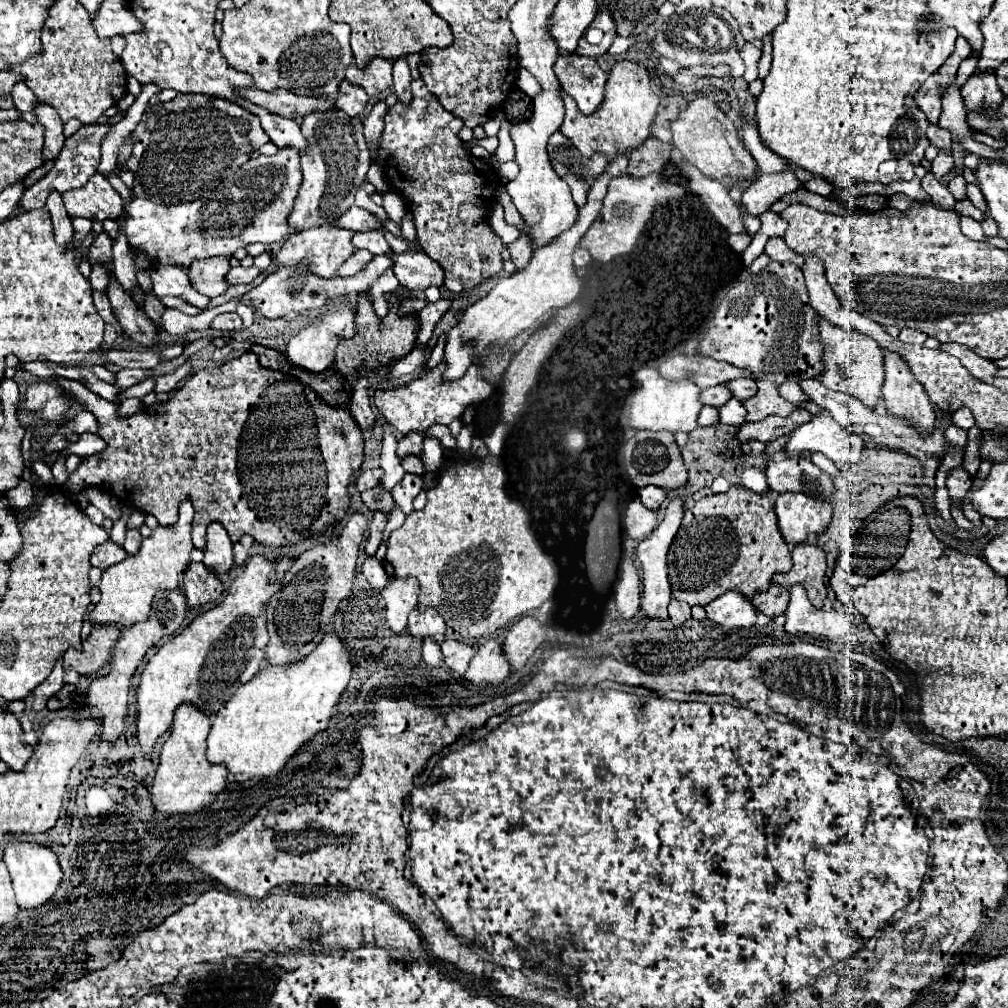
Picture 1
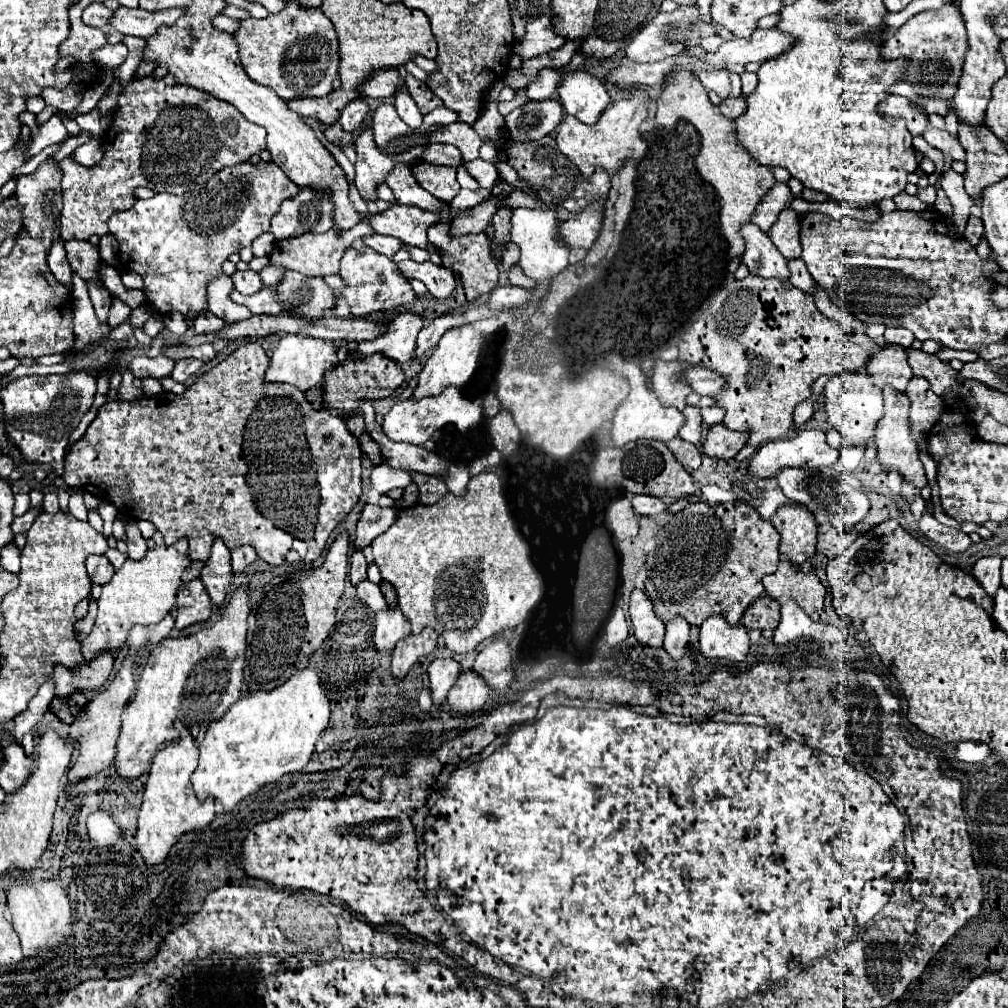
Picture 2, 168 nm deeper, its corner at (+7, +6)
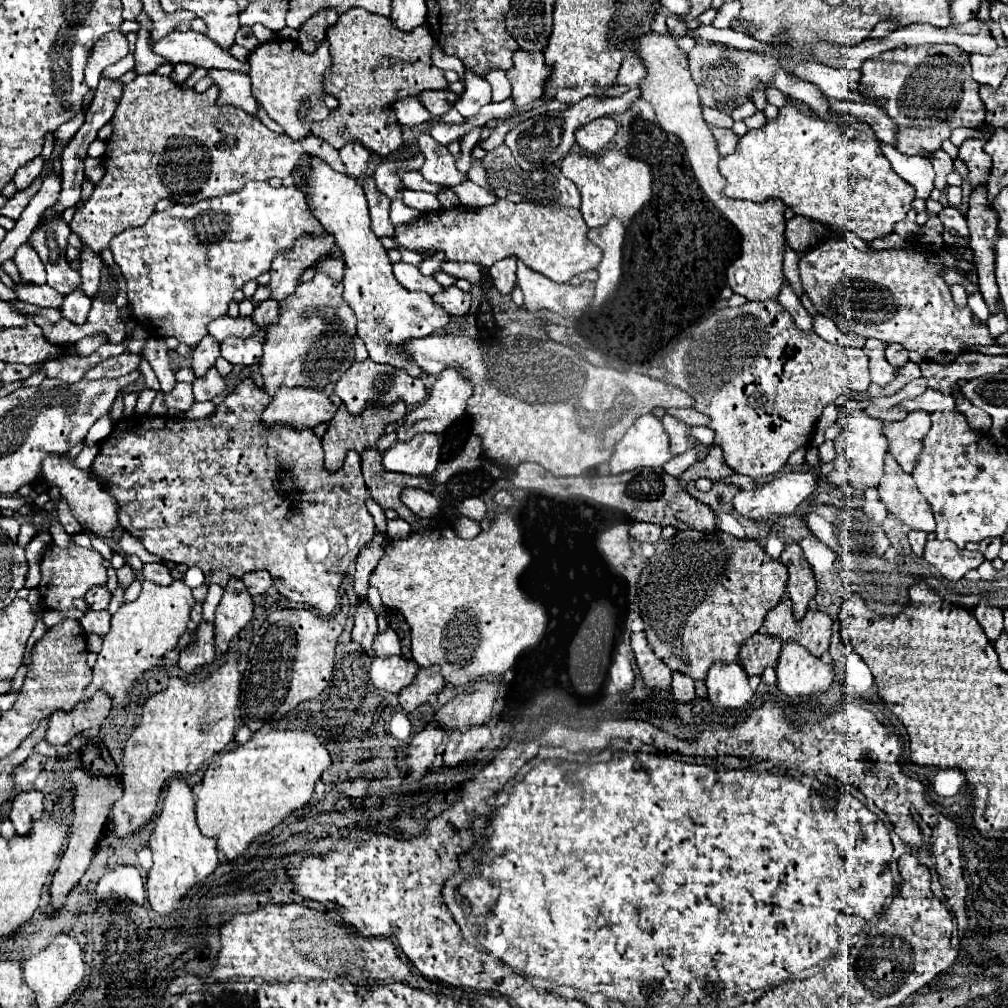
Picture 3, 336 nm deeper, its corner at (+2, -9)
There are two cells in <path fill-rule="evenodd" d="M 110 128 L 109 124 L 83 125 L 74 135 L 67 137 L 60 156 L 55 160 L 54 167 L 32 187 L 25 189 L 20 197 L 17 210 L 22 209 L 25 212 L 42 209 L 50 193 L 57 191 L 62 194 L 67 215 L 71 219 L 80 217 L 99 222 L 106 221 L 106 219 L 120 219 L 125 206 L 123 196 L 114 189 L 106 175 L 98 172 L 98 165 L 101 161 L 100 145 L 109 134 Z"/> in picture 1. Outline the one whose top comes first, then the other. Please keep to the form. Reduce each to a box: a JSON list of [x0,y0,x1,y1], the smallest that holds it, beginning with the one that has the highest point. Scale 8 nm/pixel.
[[17,124,110,212],[62,172,125,222]]

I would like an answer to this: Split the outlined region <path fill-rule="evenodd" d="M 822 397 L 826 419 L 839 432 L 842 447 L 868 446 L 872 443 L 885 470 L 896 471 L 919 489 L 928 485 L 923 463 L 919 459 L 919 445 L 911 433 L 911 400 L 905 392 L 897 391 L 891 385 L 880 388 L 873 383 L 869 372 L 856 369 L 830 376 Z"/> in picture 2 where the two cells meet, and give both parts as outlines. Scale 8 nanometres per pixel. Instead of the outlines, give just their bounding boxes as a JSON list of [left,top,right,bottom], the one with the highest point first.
[[823,369,884,447],[873,385,927,489]]

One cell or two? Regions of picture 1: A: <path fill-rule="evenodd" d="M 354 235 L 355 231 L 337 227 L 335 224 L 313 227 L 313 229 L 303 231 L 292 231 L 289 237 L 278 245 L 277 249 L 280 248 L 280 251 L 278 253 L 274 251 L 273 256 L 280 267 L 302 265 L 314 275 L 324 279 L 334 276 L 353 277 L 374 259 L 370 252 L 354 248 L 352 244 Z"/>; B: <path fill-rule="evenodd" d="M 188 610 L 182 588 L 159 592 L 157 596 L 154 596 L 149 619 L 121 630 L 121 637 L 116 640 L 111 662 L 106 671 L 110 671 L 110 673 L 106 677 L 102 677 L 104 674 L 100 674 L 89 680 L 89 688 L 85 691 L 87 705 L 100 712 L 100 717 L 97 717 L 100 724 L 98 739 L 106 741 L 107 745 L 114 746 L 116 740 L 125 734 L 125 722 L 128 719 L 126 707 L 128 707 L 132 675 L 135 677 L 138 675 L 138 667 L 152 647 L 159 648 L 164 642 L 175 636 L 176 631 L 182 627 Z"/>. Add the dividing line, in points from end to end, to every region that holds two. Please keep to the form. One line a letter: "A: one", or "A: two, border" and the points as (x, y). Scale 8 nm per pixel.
A: two, border (356, 249), (338, 268), (337, 275)
B: one

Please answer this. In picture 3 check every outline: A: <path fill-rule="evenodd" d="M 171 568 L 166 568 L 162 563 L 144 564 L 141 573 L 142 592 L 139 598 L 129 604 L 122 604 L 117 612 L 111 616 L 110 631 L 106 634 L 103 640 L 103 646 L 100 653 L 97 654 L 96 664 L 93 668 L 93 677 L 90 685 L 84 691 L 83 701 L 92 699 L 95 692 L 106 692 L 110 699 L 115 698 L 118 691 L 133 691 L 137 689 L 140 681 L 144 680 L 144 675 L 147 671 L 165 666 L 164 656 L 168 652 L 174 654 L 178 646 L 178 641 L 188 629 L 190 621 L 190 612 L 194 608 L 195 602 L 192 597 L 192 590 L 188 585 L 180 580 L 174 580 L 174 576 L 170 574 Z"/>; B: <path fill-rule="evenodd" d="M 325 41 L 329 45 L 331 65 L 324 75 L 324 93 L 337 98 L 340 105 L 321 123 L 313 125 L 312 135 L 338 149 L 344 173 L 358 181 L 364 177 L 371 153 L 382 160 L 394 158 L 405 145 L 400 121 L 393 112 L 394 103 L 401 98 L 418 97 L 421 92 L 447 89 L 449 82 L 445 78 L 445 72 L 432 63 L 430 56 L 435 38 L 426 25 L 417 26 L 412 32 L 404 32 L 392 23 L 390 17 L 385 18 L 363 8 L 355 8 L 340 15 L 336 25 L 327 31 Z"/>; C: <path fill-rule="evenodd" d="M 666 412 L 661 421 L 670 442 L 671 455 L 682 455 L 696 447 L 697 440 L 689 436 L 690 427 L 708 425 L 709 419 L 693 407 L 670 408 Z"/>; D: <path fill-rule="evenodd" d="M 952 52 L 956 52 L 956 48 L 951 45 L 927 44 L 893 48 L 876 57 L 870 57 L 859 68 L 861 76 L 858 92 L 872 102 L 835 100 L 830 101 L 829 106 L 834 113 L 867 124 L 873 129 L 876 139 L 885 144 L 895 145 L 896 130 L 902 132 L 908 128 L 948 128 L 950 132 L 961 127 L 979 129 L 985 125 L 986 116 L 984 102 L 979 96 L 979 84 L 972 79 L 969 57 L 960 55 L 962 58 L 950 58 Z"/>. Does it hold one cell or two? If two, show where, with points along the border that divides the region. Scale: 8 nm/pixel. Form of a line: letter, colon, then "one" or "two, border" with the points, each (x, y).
A: two, border (142, 580), (149, 580), (162, 585), (169, 585), (175, 580)
B: two, border (338, 150), (346, 143), (354, 141), (365, 147), (370, 153)
C: two, border (666, 413), (678, 419), (689, 427)
D: two, border (872, 102), (885, 113), (896, 129)

